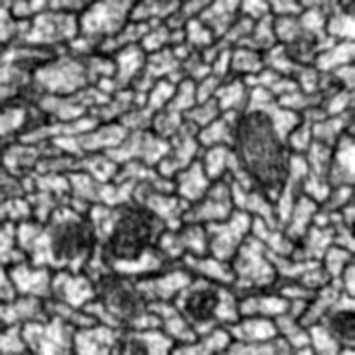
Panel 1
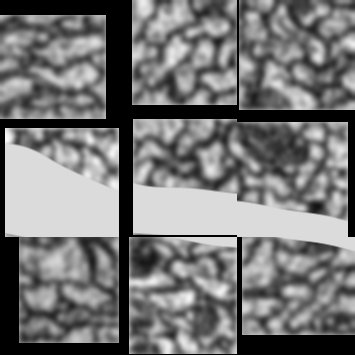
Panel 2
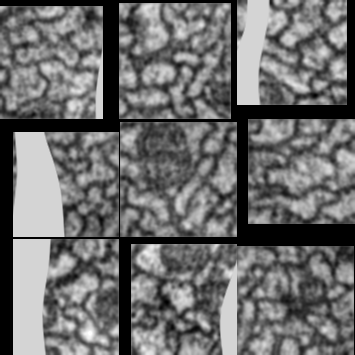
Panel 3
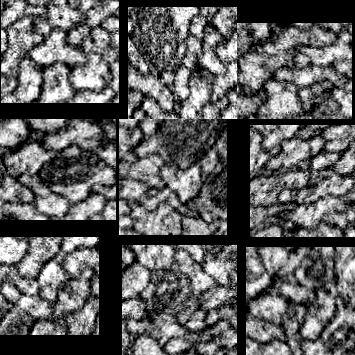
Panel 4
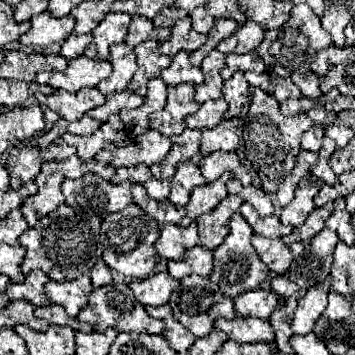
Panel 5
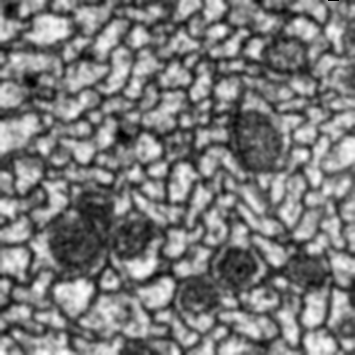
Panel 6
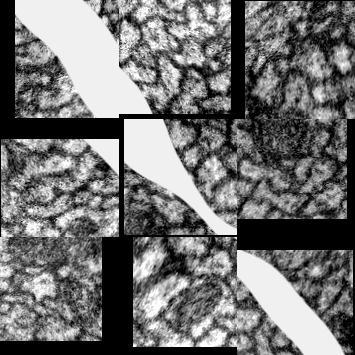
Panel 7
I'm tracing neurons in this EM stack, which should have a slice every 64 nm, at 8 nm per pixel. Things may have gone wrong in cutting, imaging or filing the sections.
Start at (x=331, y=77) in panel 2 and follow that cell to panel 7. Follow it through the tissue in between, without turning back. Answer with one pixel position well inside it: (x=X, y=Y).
(x=331, y=92)

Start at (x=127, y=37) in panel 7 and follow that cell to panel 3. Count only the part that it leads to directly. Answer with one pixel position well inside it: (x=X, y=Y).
(x=348, y=161)

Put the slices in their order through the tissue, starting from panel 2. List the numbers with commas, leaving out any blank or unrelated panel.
2, 1, 3, 7, 4, 5, 6

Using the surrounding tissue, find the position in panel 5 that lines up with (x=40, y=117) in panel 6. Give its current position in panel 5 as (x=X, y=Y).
(x=44, y=115)

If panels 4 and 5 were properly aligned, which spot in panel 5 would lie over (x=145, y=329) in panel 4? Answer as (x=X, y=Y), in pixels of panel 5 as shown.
(x=265, y=84)

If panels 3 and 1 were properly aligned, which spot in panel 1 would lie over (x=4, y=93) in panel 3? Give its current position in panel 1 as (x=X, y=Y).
(x=30, y=200)

